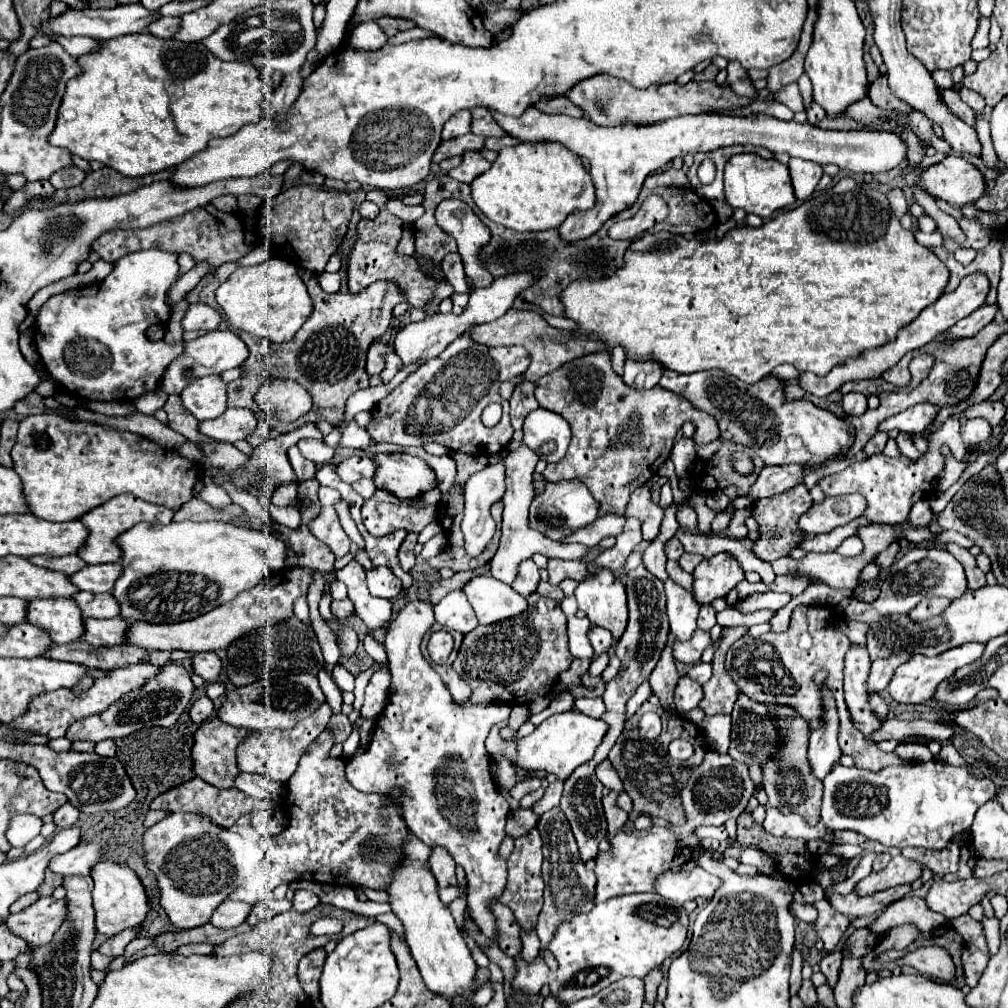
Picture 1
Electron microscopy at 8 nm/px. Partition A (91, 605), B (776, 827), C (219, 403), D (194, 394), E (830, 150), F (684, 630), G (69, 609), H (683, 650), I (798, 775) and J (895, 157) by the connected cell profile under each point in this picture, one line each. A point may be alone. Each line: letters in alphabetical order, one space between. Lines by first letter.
A
B
C D
E J
F
G
H
I

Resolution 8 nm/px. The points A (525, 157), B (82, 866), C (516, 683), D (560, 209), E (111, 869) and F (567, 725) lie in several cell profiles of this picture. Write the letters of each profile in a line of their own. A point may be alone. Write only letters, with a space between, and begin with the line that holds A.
A D
B
C
E
F

